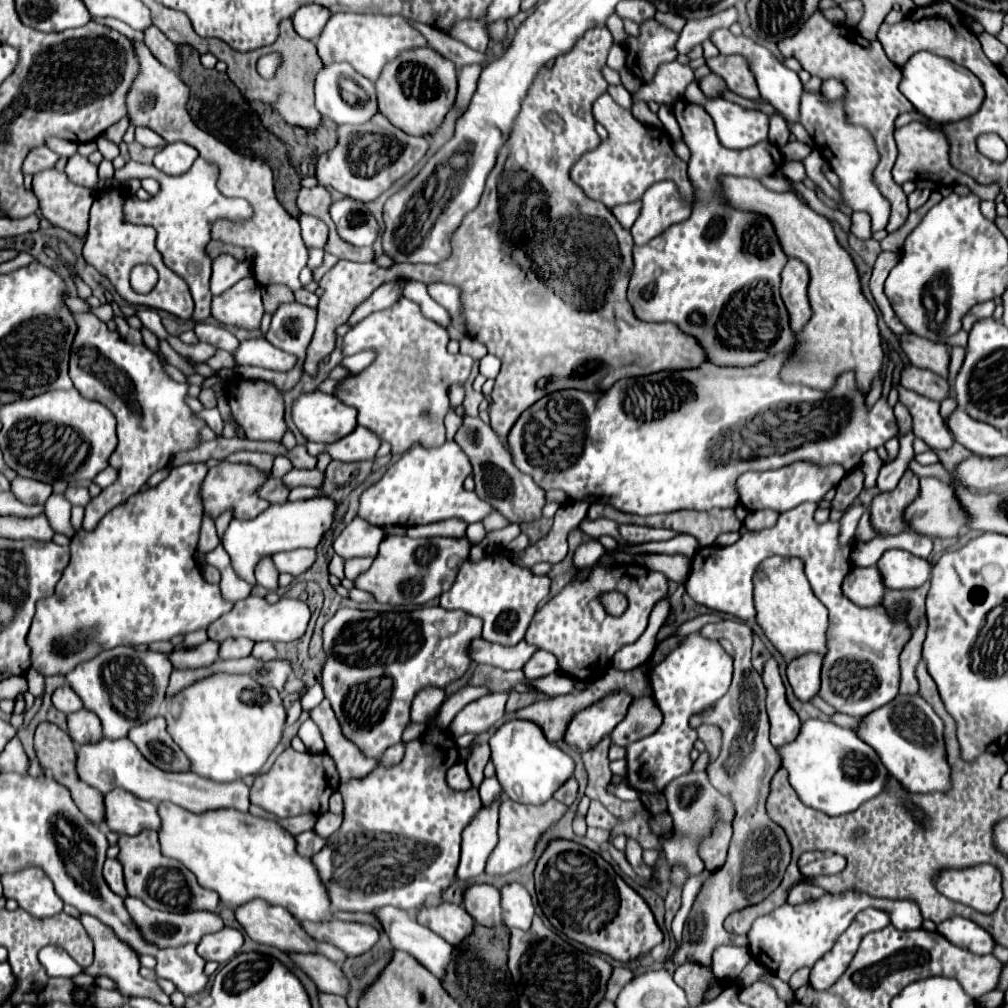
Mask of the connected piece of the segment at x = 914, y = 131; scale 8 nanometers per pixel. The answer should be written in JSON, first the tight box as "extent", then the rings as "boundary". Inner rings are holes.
{"extent":[893,122,997,200],"boundary":[[[911,122],[905,124],[901,128],[895,130],[895,142],[899,148],[899,156],[897,162],[893,166],[893,180],[897,184],[903,184],[907,180],[931,180],[935,184],[945,184],[945,186],[953,186],[953,184],[965,184],[969,186],[969,190],[973,194],[977,194],[981,200],[995,200],[997,194],[991,194],[991,184],[979,184],[975,182],[971,176],[955,170],[949,162],[949,138],[945,136],[945,132],[937,132],[929,126],[923,126],[919,122]]]}

